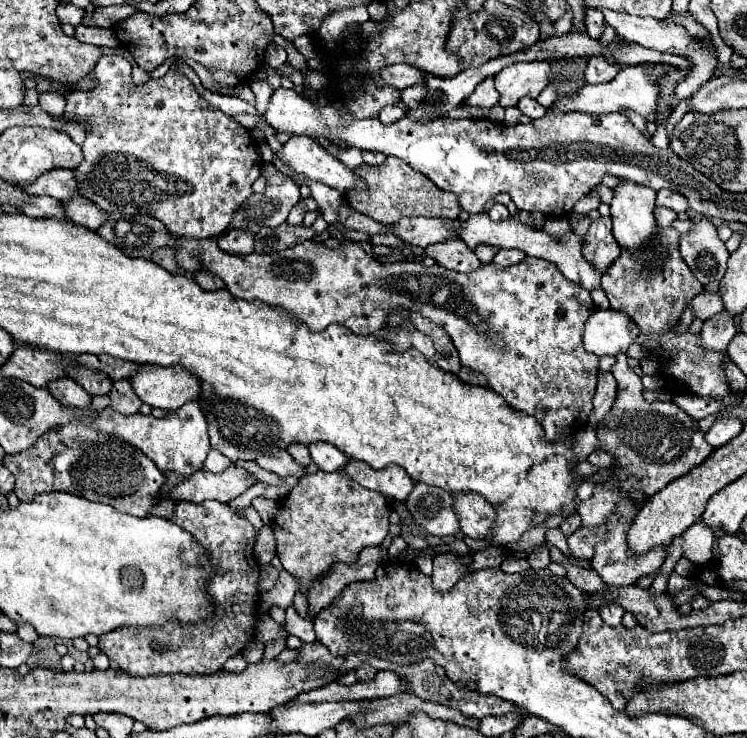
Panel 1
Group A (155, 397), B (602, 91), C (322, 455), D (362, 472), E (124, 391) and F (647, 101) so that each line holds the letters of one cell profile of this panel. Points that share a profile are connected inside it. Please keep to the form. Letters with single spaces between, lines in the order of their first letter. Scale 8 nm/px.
A
B F
C
D
E

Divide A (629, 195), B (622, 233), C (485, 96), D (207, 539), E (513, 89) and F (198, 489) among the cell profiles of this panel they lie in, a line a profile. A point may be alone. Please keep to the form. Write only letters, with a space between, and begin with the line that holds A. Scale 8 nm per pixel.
A B
C
D
E
F

